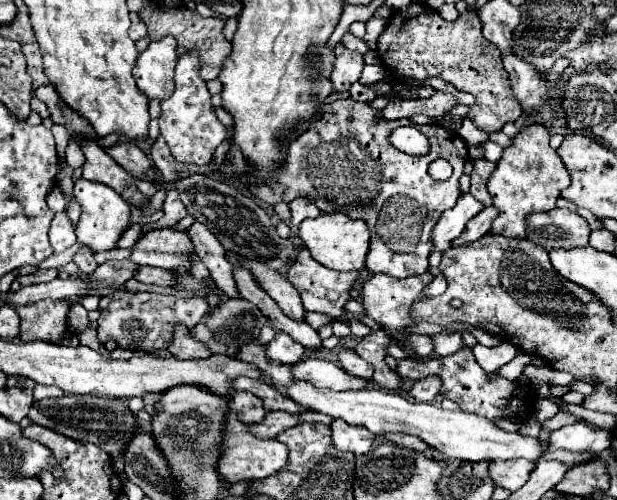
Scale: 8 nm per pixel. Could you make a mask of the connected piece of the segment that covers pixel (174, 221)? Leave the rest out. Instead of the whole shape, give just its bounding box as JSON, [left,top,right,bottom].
[156,189,186,227]

